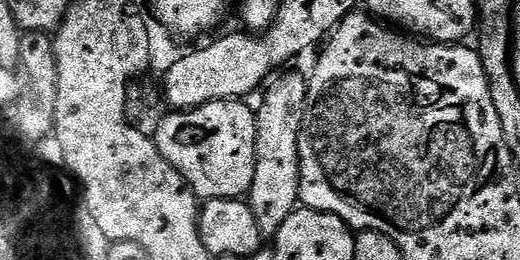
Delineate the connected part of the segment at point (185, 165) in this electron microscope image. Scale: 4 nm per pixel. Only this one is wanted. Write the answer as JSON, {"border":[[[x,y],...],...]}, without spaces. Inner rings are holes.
{"border":[[[241,100],[231,102],[208,102],[194,110],[173,110],[162,117],[155,139],[159,152],[178,170],[186,187],[198,199],[240,198],[248,195],[255,180],[257,163],[257,115],[254,107]]]}

